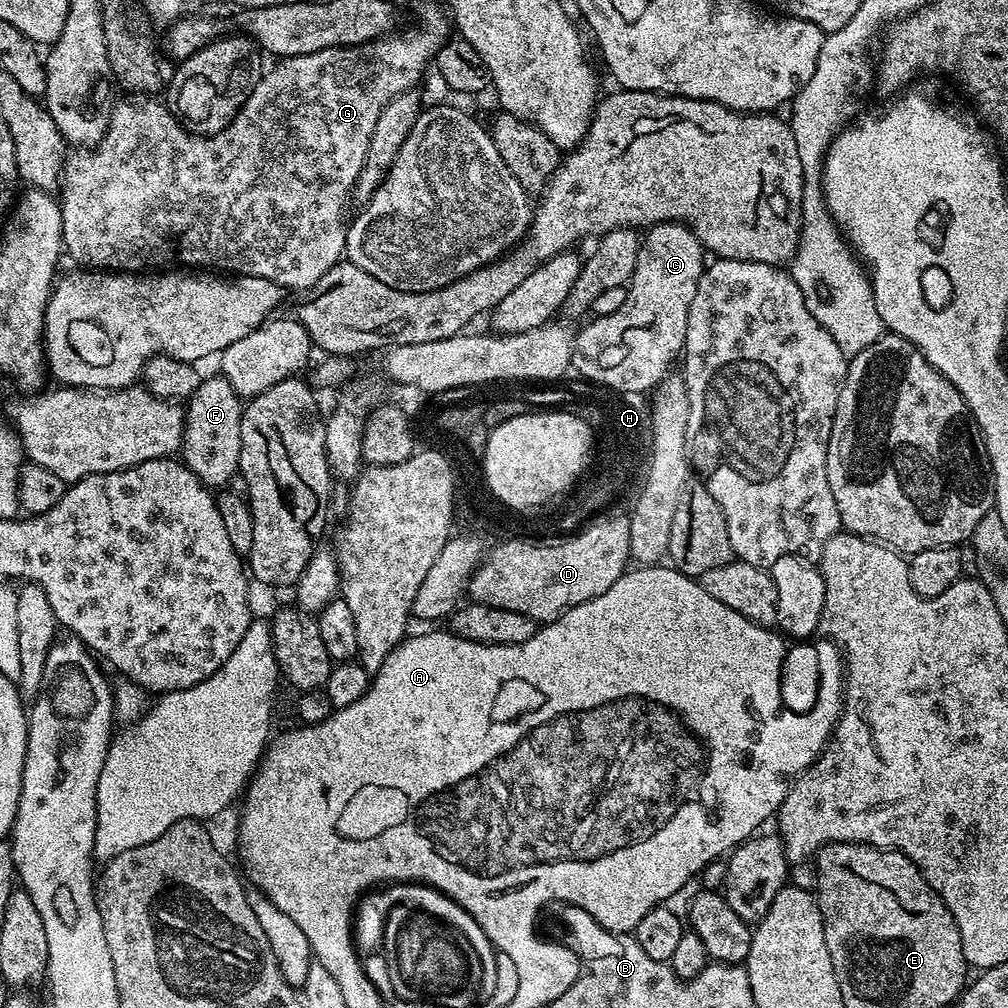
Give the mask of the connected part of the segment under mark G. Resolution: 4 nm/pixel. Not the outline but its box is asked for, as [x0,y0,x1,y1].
[58,4,450,290]

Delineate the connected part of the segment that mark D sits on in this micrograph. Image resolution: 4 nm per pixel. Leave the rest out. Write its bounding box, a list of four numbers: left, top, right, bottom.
[466,511,630,622]

